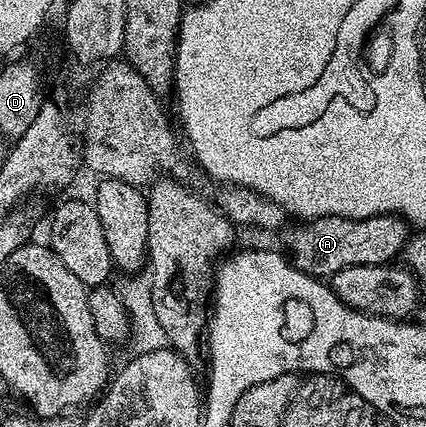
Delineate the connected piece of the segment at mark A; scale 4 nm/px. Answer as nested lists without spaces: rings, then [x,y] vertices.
[[[379,213],[377,217],[361,221],[352,221],[349,217],[313,217],[290,229],[283,234],[287,256],[297,269],[321,279],[330,279],[342,267],[395,262],[403,254],[410,236],[408,222],[395,213]]]

